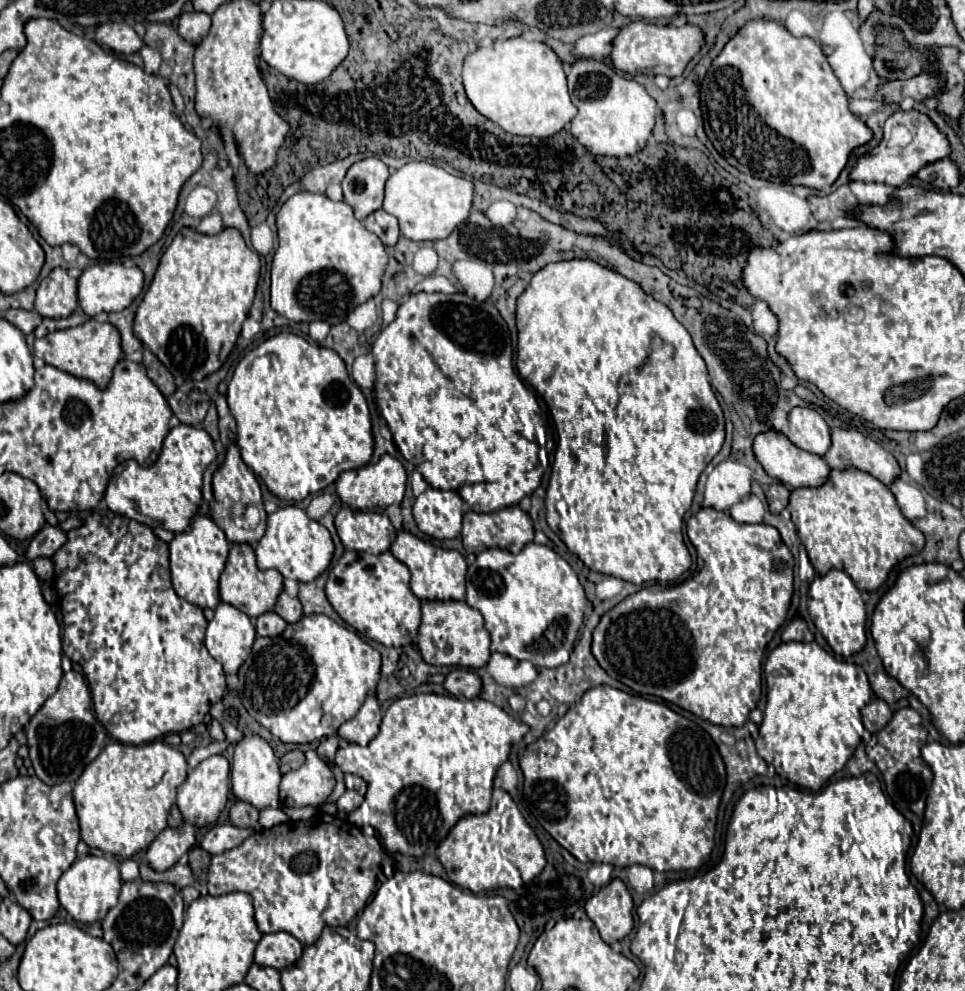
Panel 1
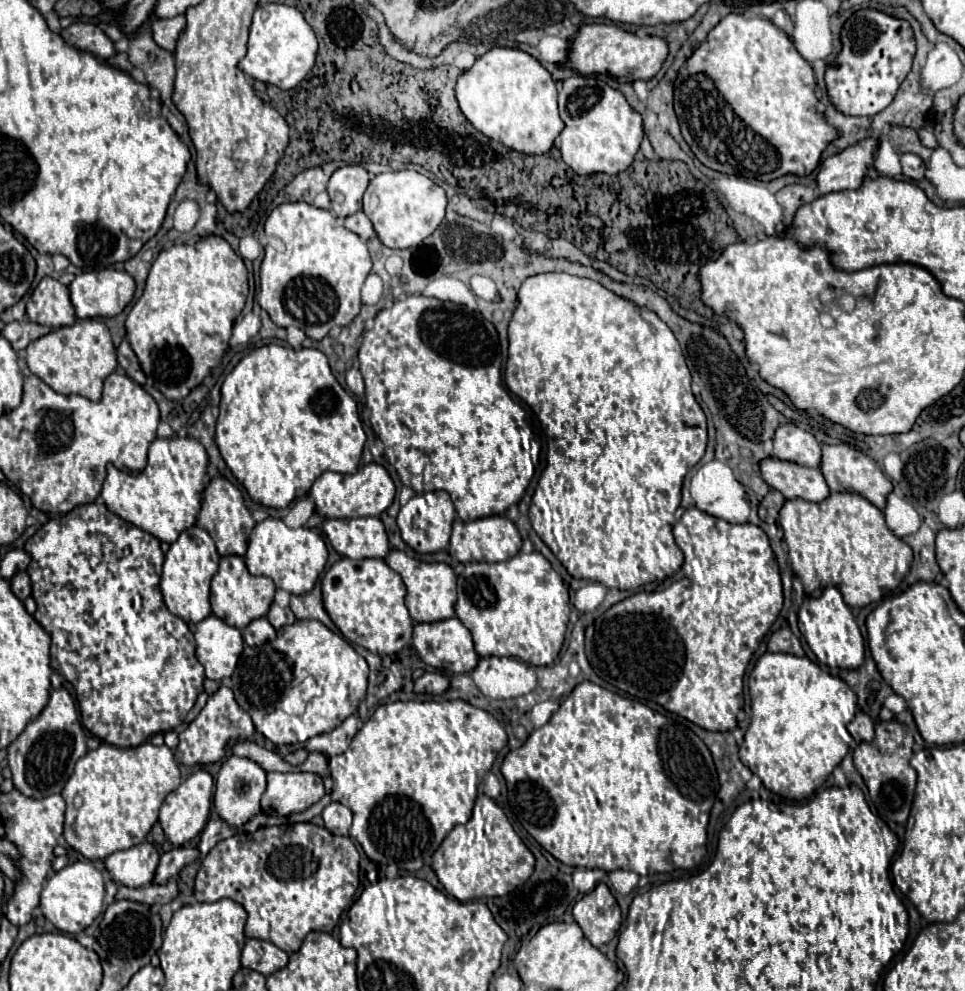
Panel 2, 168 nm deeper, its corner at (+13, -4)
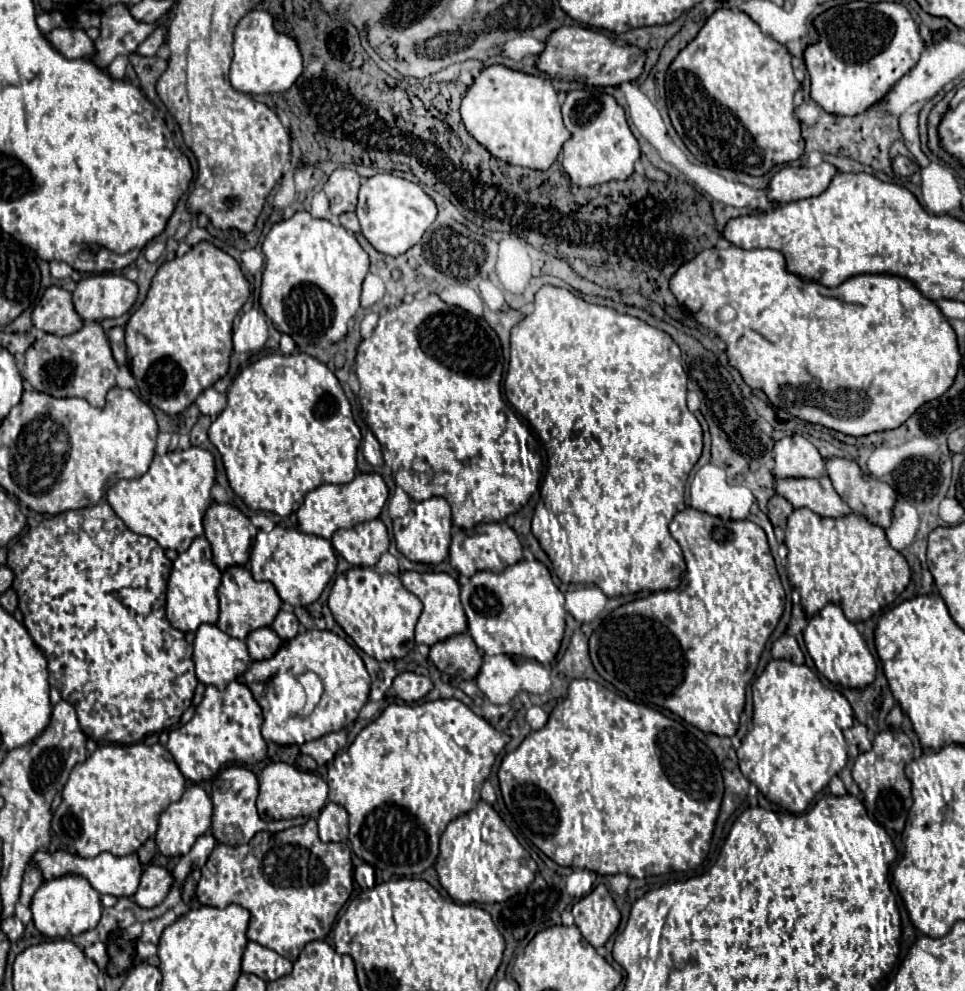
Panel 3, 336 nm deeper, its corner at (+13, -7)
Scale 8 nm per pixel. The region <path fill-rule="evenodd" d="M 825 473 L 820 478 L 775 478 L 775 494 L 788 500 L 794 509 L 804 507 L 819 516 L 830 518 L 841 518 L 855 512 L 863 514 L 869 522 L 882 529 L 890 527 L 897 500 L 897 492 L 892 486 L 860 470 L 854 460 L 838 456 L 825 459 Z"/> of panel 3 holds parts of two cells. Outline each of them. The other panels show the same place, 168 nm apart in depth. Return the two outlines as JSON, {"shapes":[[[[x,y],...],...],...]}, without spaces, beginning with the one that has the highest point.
{"shapes":[[[[838,456],[825,459],[825,473],[832,481],[838,496],[851,508],[852,512],[863,514],[869,522],[881,526],[882,529],[890,527],[897,500],[897,492],[892,486],[860,470],[860,466],[854,460],[838,458]]],[[[828,475],[820,478],[775,478],[776,495],[795,508],[808,508],[819,516],[841,518],[852,512],[838,496]]]]}

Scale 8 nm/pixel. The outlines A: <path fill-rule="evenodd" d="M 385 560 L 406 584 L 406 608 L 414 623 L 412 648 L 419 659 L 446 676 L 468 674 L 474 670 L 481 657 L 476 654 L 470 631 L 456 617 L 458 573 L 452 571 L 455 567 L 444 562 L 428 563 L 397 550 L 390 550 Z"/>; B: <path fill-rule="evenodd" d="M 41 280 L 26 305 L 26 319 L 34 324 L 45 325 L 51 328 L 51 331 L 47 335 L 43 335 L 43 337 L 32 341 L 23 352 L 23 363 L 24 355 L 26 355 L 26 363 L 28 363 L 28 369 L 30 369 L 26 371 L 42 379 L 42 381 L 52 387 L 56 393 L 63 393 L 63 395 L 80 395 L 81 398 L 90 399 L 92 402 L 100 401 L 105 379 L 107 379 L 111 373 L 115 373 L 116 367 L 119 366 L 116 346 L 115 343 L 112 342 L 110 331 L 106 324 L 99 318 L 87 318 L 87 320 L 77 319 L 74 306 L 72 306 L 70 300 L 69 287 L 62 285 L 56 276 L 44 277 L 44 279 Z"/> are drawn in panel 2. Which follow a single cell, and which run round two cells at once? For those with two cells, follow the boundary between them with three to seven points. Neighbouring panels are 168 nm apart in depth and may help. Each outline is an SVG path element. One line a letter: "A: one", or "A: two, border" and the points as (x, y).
A: two, border (455, 616), (436, 622), (418, 622), (414, 624)
B: two, border (77, 319), (72, 324), (51, 328)

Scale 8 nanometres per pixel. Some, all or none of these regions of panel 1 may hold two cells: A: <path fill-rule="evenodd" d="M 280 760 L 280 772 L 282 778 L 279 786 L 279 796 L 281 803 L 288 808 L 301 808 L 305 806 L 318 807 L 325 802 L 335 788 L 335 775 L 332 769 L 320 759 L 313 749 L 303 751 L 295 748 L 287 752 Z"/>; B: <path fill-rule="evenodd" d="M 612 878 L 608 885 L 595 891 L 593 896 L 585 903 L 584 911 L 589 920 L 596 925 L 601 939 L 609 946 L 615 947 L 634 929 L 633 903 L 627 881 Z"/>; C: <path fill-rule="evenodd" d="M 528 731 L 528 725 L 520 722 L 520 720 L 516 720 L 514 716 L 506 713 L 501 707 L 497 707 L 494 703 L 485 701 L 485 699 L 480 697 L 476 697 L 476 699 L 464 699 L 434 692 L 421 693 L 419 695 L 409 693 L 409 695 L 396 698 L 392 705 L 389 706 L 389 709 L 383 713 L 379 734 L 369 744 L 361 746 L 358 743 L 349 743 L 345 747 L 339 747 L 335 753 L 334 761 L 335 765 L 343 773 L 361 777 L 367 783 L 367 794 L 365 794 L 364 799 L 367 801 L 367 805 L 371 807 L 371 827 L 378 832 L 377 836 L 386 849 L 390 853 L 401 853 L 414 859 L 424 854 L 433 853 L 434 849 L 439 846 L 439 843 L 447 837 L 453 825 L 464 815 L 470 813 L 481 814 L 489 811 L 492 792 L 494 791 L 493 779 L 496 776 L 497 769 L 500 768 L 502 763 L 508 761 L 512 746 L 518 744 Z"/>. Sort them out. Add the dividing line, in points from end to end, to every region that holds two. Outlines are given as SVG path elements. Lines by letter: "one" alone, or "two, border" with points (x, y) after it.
A: two, border (304, 752), (304, 759), (300, 765), (282, 775)
B: one
C: one

